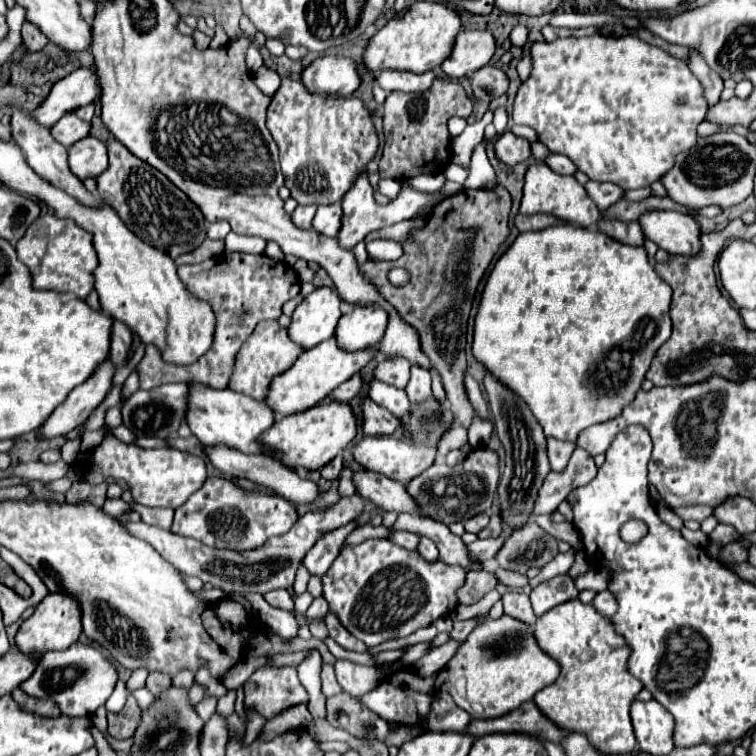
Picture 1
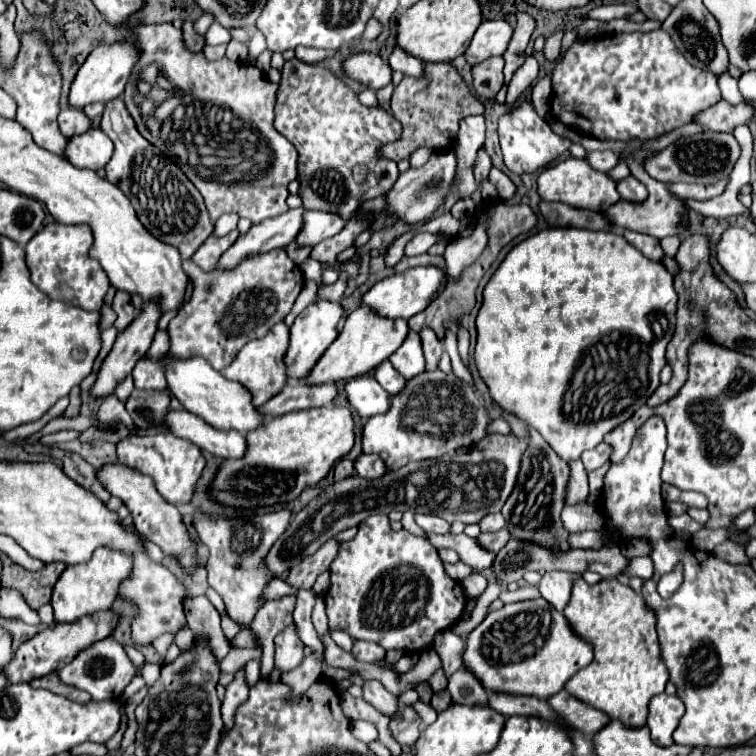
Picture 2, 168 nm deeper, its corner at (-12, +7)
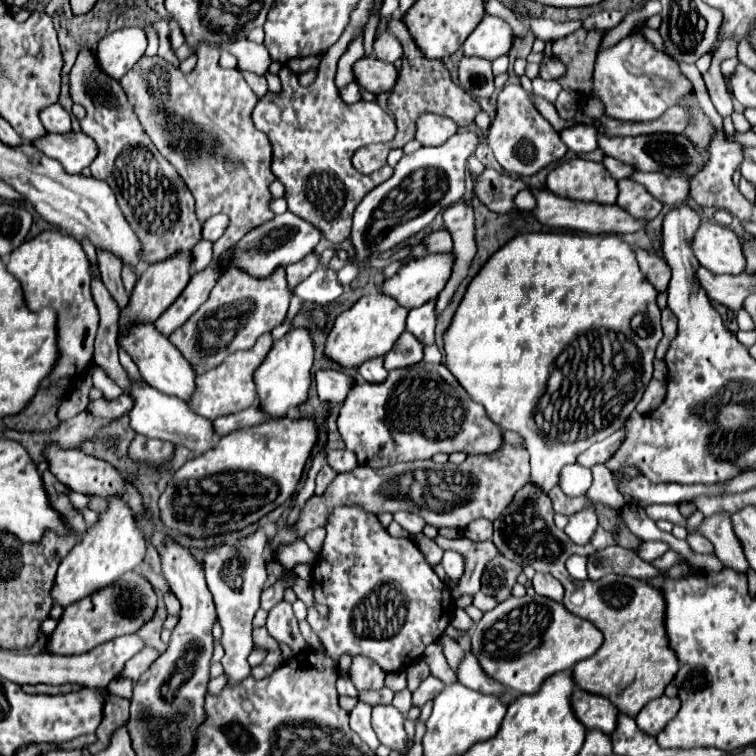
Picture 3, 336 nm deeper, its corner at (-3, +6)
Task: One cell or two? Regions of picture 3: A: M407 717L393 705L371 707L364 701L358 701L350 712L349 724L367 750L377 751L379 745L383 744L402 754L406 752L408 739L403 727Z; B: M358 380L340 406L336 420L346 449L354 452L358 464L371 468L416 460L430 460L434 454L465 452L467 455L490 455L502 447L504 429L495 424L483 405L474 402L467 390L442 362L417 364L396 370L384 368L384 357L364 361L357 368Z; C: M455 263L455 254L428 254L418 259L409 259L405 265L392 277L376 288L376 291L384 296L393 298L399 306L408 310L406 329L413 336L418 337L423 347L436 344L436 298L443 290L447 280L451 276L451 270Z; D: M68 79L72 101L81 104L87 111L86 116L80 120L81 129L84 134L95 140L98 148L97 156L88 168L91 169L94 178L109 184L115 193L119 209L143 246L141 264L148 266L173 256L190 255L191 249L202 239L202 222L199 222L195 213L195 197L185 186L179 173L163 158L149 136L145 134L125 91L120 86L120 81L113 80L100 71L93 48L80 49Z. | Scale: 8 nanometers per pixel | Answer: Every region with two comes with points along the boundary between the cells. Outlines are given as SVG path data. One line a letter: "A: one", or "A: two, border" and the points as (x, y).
A: two, border (372, 707), (370, 722), (380, 743)
B: two, border (388, 371), (381, 383), (358, 380)
C: two, border (434, 300), (428, 300), (408, 310)
D: one

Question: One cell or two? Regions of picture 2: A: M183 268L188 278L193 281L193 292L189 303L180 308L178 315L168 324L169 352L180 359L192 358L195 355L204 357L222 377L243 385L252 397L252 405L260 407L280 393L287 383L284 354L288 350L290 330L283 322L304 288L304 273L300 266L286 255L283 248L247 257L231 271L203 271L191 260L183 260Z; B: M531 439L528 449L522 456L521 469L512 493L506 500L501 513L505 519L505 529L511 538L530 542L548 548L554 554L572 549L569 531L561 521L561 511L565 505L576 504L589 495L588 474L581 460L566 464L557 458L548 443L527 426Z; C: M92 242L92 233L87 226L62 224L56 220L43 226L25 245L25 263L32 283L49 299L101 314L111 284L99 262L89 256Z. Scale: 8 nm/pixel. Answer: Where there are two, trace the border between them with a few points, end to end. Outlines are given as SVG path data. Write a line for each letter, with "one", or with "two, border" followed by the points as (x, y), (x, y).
A: two, border (282, 322), (277, 322), (262, 337), (249, 341), (219, 371)
B: two, border (569, 464), (568, 484), (565, 504)
C: one

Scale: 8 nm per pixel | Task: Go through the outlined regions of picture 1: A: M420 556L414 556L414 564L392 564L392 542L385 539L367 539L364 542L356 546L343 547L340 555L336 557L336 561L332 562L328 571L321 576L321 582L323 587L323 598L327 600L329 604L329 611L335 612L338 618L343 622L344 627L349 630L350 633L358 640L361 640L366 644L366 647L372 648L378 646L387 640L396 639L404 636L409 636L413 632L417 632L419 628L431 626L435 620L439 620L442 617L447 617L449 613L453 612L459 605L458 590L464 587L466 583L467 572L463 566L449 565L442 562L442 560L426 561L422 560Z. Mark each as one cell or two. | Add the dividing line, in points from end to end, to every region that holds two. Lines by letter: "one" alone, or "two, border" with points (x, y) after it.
A: one

